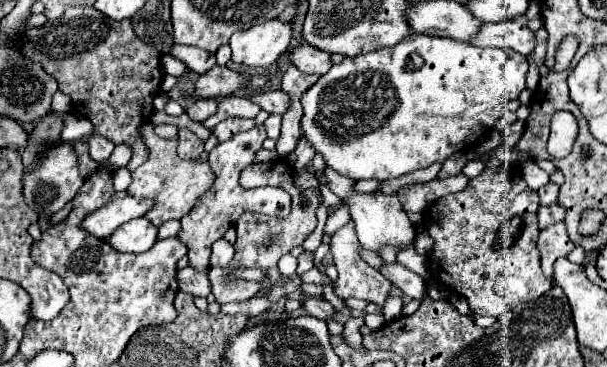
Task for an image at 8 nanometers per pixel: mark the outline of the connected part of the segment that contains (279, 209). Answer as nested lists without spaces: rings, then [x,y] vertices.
[[[255,125],[253,129],[245,133],[237,133],[231,139],[219,143],[209,153],[209,165],[215,171],[217,179],[213,187],[199,199],[199,203],[193,207],[193,211],[187,213],[187,217],[181,219],[181,231],[177,233],[177,239],[187,245],[187,257],[189,267],[195,271],[207,271],[209,269],[209,257],[211,257],[211,245],[223,237],[223,233],[245,213],[265,213],[273,217],[287,217],[291,211],[291,197],[287,191],[279,187],[257,187],[257,189],[243,189],[239,185],[239,173],[255,163],[255,153],[263,147],[263,141],[267,139],[265,127]]]

